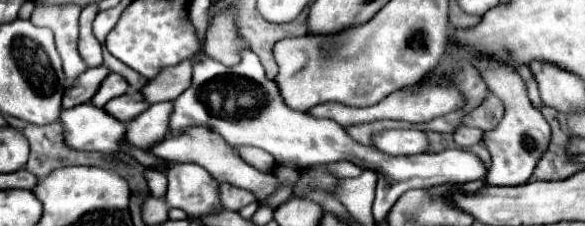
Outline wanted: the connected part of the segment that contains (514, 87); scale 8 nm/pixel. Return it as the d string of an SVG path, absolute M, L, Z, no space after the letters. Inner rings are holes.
M477 57L473 59L473 63L481 73L483 81L487 83L489 91L495 93L505 105L505 115L497 125L497 129L485 133L485 145L489 147L489 153L493 159L485 177L485 185L491 185L491 187L523 185L529 181L539 157L545 153L549 145L551 129L543 119L543 115L531 105L527 97L527 87L513 67L509 67L505 61L497 57Z

